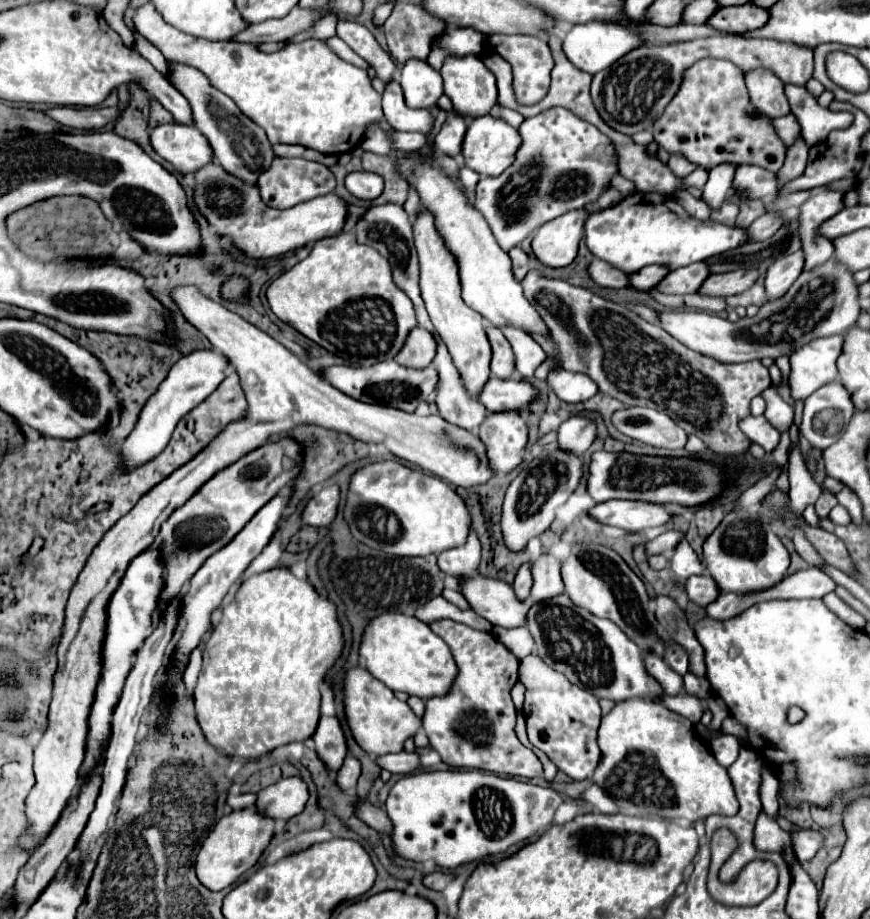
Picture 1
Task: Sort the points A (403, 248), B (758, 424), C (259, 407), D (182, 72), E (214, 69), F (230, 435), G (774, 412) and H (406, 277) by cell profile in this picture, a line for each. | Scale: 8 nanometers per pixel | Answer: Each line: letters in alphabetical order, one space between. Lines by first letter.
A H
B
C F
D
E
G

